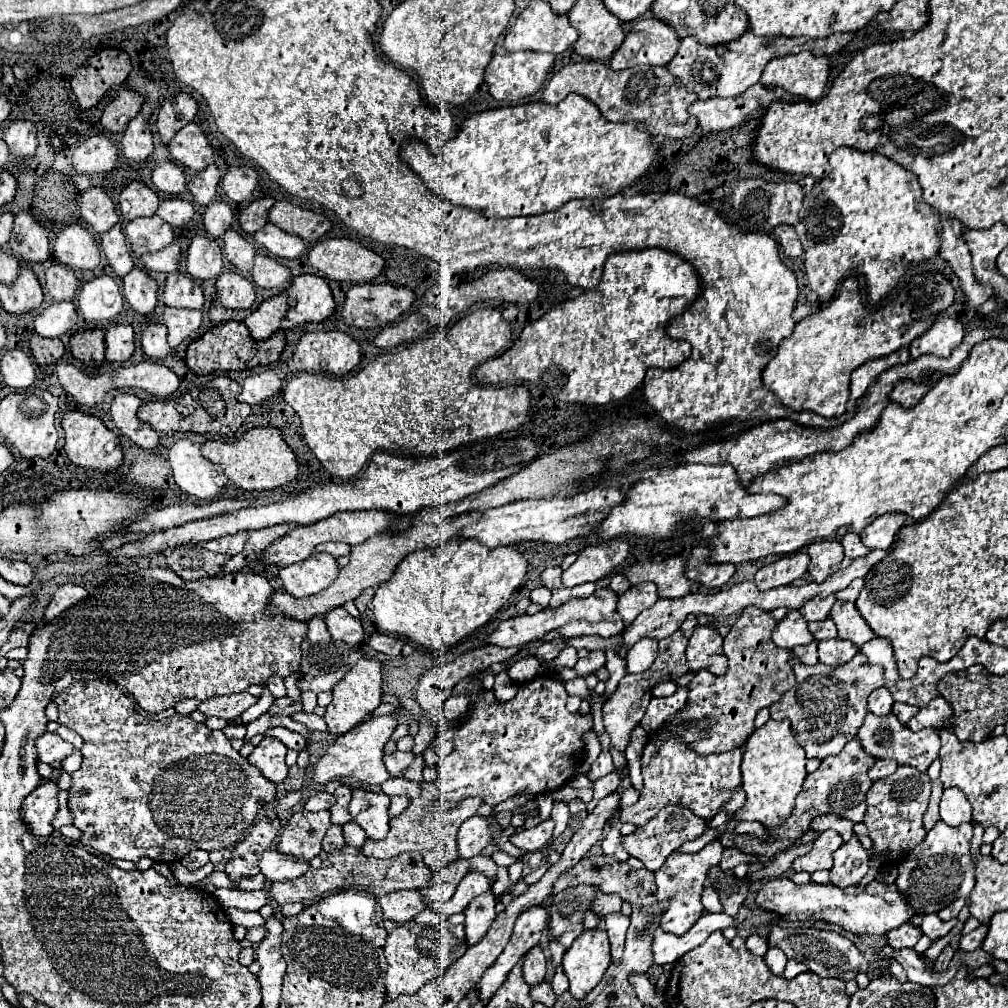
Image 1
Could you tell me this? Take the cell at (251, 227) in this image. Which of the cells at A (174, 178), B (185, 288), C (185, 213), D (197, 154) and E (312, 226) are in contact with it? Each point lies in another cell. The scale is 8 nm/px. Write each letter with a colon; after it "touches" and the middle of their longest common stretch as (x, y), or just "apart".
A: apart
B: apart
C: apart
D: apart
E: touches (269, 211)

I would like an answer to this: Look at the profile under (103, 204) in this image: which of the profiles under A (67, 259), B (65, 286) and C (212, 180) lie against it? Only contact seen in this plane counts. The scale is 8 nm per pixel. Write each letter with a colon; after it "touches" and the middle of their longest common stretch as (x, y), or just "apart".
A: touches (88, 229)
B: apart
C: apart

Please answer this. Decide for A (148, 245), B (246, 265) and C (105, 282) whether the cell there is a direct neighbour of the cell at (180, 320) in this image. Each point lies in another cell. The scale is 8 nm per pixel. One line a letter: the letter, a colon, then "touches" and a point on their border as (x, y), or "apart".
A: apart
B: apart
C: apart

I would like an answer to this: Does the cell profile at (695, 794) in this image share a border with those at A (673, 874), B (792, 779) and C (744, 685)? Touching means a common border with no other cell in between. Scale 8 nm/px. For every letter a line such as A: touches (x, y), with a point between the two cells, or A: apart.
A: apart
B: touches (740, 767)
C: touches (690, 747)

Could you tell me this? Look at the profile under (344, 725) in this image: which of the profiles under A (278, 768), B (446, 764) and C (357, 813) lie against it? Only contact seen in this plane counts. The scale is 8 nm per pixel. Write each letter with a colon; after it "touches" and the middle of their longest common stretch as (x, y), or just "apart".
A: apart
B: apart
C: apart

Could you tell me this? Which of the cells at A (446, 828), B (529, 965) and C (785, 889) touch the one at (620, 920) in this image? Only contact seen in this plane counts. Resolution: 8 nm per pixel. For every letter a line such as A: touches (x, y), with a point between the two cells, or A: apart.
A: apart
B: apart
C: apart

